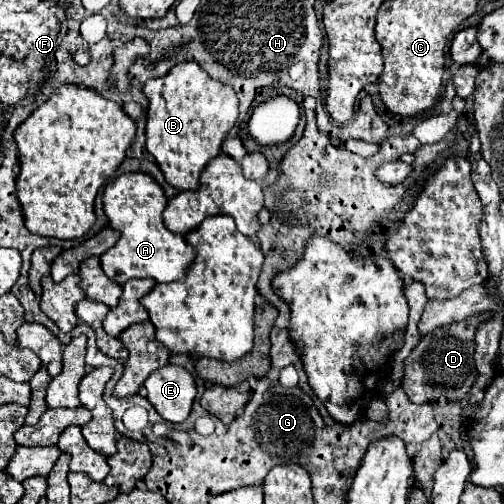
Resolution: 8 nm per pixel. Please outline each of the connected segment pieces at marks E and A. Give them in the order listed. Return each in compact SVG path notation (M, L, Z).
M166 365L154 371L146 381L146 399L168 423L182 423L192 409L196 397L194 377L178 365Z
M124 173L110 181L104 189L104 213L112 229L120 231L120 239L102 257L100 265L108 279L114 283L126 283L134 277L150 277L158 283L176 281L184 275L188 265L194 261L194 249L184 237L174 235L162 223L162 211L166 197L160 185L146 173Z

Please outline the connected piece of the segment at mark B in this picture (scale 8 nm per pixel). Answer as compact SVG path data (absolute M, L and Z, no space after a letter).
M192 61L174 65L164 77L148 79L142 85L142 91L148 97L148 153L156 159L168 185L182 191L196 189L200 173L208 161L220 153L222 139L238 119L236 93L228 85L210 79L206 71Z

